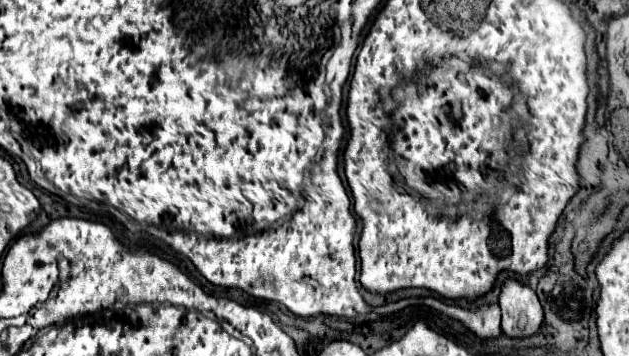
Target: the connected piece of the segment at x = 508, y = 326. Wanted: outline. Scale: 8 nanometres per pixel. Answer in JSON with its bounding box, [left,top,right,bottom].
[499,279,543,337]

